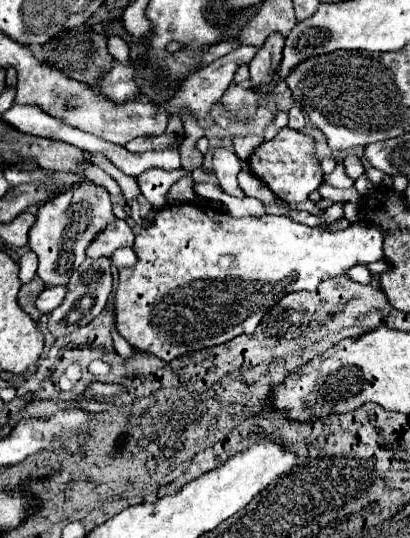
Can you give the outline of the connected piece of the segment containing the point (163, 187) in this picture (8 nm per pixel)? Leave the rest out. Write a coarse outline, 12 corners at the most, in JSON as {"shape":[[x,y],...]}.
{"shape":[[155,170],[139,176],[141,194],[161,210],[179,172]]}

